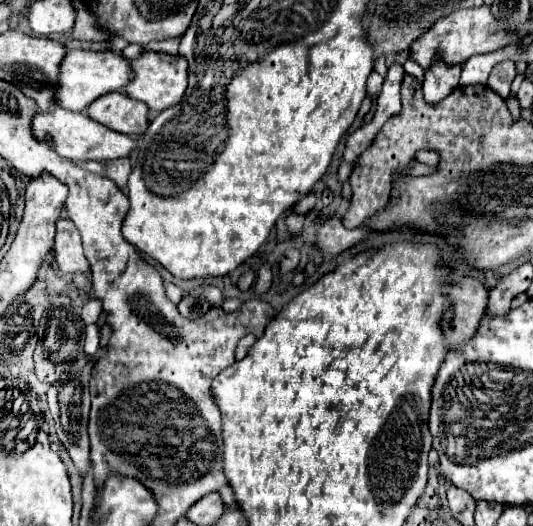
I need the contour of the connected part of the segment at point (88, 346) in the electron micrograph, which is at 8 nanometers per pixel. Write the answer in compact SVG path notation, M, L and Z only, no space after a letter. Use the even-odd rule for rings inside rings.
M97 324L86 326L86 339L84 343L84 352L88 356L93 356L99 348L99 331Z

